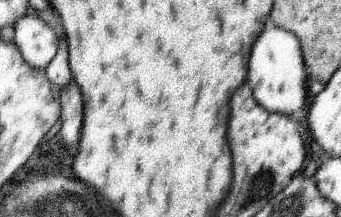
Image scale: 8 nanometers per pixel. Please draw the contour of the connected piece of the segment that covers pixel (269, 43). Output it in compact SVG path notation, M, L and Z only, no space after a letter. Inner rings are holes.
M269 19L265 23L265 29L259 33L259 37L253 43L247 65L247 83L251 86L257 103L269 113L300 118L305 114L310 98L307 93L306 78L303 77L305 68L299 38L273 24Z

